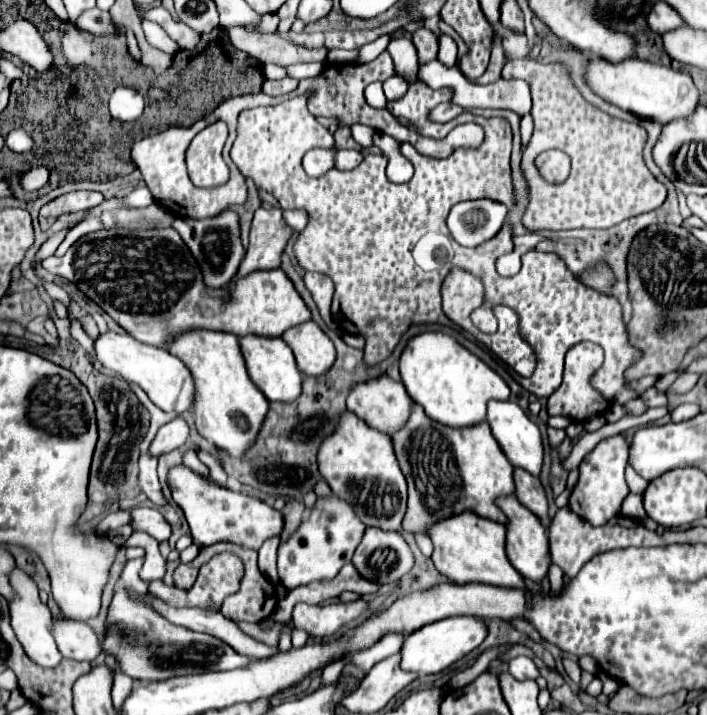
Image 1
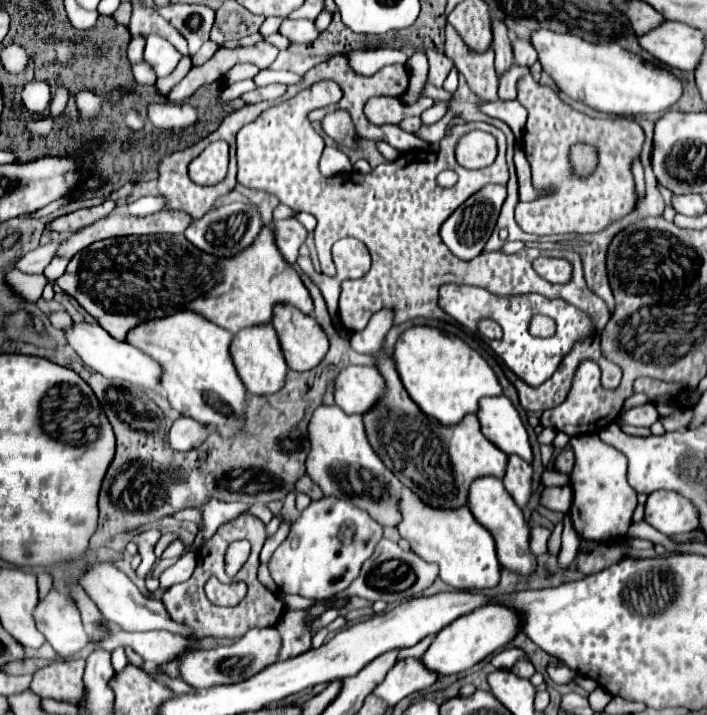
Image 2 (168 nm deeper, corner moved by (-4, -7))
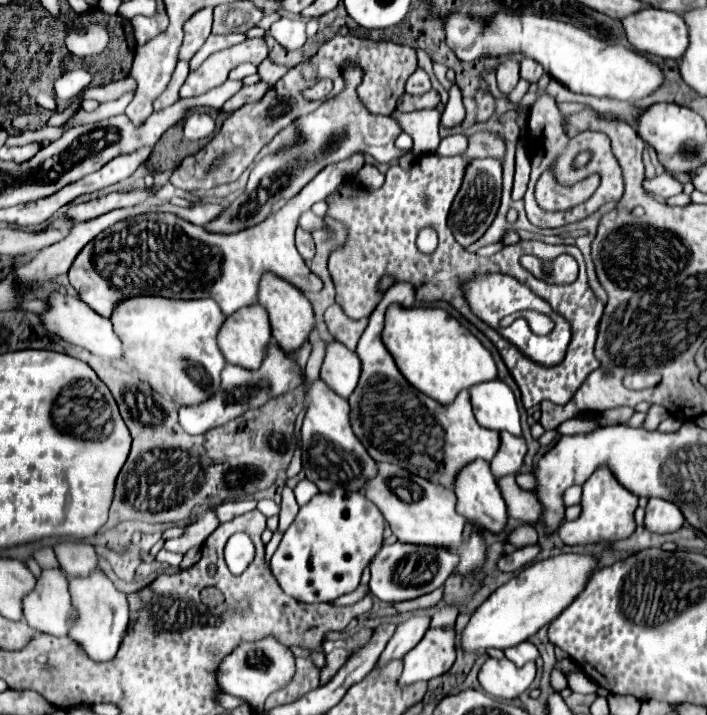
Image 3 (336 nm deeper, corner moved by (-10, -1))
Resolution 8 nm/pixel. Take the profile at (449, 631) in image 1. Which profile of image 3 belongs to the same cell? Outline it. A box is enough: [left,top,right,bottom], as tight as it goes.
[462,554,598,650]

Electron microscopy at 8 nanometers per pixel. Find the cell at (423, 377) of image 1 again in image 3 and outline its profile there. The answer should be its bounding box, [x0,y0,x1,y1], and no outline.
[380,304,496,404]

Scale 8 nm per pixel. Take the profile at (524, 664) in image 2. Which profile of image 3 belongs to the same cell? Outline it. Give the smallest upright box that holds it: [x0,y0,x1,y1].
[504,642,538,666]

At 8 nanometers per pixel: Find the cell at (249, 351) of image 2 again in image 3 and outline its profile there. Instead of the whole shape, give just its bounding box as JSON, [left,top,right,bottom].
[218,304,270,370]

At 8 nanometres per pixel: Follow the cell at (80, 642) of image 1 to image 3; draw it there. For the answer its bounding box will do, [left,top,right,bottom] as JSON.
[22,568,72,636]

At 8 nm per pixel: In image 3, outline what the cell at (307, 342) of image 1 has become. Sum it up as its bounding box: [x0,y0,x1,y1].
[258,272,316,352]

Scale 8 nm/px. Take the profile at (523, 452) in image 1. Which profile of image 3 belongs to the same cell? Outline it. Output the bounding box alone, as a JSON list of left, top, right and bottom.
[470,380,522,436]

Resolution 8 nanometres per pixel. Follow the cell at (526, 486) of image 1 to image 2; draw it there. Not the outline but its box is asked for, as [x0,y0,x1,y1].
[502,456,532,508]

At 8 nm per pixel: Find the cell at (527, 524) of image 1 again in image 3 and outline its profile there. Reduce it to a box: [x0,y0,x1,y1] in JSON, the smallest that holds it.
[454,460,506,532]

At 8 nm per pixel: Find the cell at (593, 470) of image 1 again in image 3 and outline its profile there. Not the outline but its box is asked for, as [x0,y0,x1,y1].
[558,468,638,546]

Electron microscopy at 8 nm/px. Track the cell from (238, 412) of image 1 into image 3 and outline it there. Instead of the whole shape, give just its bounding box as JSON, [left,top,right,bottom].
[110,296,226,406]

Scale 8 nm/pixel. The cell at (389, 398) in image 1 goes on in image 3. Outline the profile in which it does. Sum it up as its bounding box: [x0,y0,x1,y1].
[320,340,360,398]

